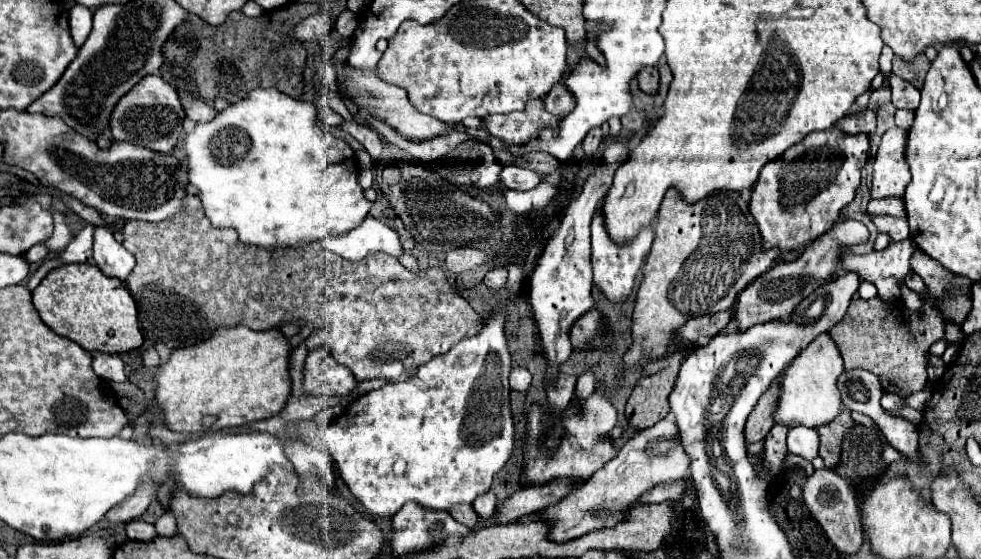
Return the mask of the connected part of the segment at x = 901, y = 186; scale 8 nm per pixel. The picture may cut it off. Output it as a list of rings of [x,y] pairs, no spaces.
[[[891,128],[883,134],[879,150],[875,154],[873,178],[871,178],[871,198],[903,198],[907,184],[911,182],[911,172],[905,158],[907,130]]]

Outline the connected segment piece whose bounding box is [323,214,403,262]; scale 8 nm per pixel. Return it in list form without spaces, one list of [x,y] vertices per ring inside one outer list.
[[[367,214],[355,230],[343,234],[341,238],[325,238],[323,246],[351,262],[363,260],[369,252],[387,252],[395,258],[403,252],[397,232],[371,214]]]

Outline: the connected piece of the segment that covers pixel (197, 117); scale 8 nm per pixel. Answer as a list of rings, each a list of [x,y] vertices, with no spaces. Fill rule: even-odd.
[[[195,100],[193,104],[191,104],[191,108],[187,108],[185,110],[187,112],[187,116],[193,120],[193,122],[209,122],[211,118],[215,118],[215,108],[213,106],[209,106],[209,104],[205,104],[203,100]]]

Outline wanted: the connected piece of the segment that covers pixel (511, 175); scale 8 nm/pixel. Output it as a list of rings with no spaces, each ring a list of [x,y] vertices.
[[[507,164],[507,166],[503,166],[503,170],[501,170],[501,174],[499,174],[499,182],[501,182],[505,188],[525,192],[525,190],[535,188],[535,186],[541,182],[541,176],[535,174],[535,172],[529,170],[529,168],[515,166],[515,164]]]

